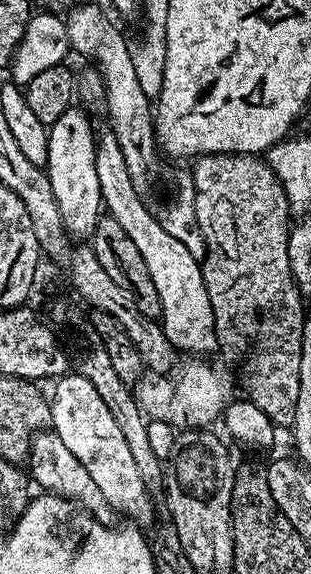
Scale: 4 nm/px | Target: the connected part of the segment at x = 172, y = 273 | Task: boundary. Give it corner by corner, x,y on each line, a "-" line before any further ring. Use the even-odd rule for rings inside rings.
104,132
96,139
96,159
94,168
98,168
98,188
103,209
134,240
138,252
142,252
142,260
146,260
146,268
150,271
150,280
154,280
154,288
158,288
158,300
162,300
162,312
158,319
166,332
166,340
170,340
173,351
185,350
188,356
208,356
218,347
216,337
216,321
214,308
210,308
210,296
206,292
202,262
197,255
182,244
182,240
174,240
170,232
166,232
163,221
156,218
144,207
145,199
134,192
133,183
126,168
125,157
112,133

